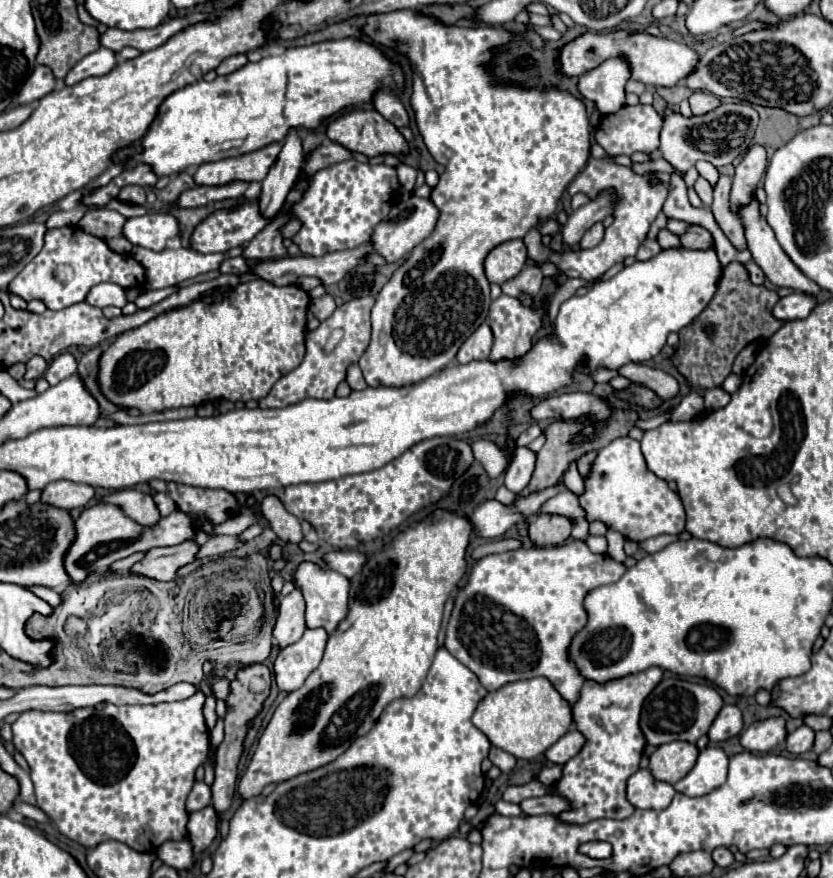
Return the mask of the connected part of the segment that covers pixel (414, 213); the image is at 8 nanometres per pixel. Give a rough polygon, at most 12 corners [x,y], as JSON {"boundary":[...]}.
{"boundary":[[411,195],[373,231],[375,251],[401,261],[437,223],[431,199]]}

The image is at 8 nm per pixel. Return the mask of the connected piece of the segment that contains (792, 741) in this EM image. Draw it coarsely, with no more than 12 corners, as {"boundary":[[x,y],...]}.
{"boundary":[[801,725],[787,737],[787,751],[795,755],[813,749],[815,731]]}

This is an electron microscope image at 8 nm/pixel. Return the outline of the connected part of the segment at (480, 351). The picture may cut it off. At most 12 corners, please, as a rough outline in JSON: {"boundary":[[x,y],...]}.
{"boundary":[[489,323],[461,345],[459,363],[487,359],[493,345]]}

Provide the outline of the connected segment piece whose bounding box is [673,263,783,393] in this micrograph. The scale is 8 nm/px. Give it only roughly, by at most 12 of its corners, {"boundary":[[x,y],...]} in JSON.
{"boundary":[[741,263],[679,331],[673,357],[699,393],[737,353],[771,337],[779,295]]}

